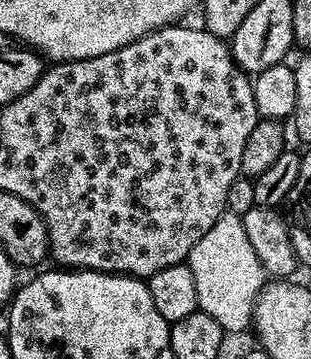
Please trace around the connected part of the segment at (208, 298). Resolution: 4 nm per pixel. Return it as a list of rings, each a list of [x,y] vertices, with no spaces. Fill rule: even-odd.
[[[229,213],[220,216],[216,225],[212,225],[212,229],[208,229],[190,250],[188,266],[196,281],[200,310],[215,319],[223,332],[242,331],[245,327],[247,330],[254,318],[254,302],[264,287],[264,268],[245,232],[242,216]]]

